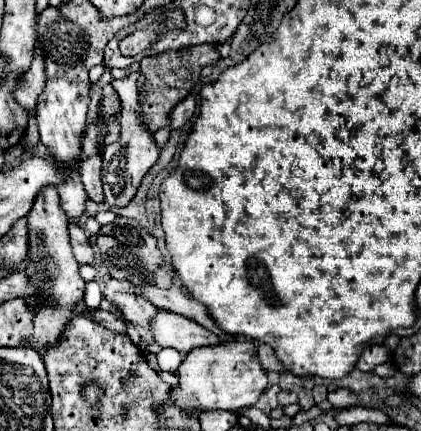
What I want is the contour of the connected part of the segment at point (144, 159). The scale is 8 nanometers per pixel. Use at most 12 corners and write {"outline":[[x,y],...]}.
{"outline":[[138,78],[112,80],[120,138],[102,152],[104,198],[126,206],[160,148],[138,120]]}

